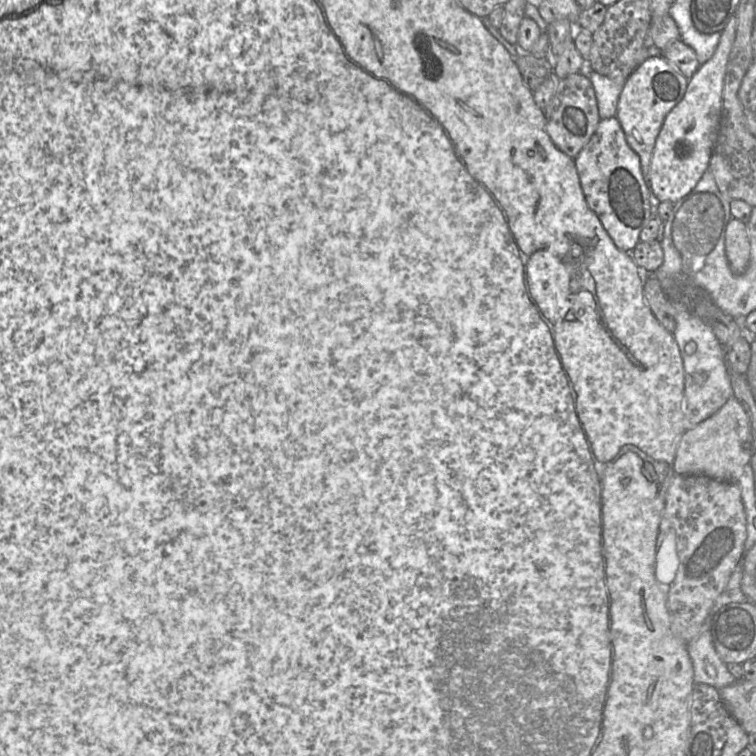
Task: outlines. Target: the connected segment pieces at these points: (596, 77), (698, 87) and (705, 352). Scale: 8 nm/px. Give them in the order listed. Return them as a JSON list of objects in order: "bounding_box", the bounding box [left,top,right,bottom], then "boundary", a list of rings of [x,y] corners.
[{"bounding_box":[586,70,623,119],"boundary":[[[587,70],[586,74],[594,89],[600,119],[615,117],[623,84],[592,70]]]},{"bounding_box":[647,14,737,203],"boundary":[[[735,14],[721,32],[712,57],[688,79],[682,100],[666,115],[652,153],[647,182],[656,201],[676,203],[686,196],[708,169],[716,143],[722,109],[722,92],[727,61],[737,26]]]},{"bounding_box":[673,309,733,430],"boundary":[[[676,309],[673,337],[679,347],[685,373],[682,412],[686,430],[715,414],[733,395],[725,364],[725,348],[712,329],[686,309]]]}]

